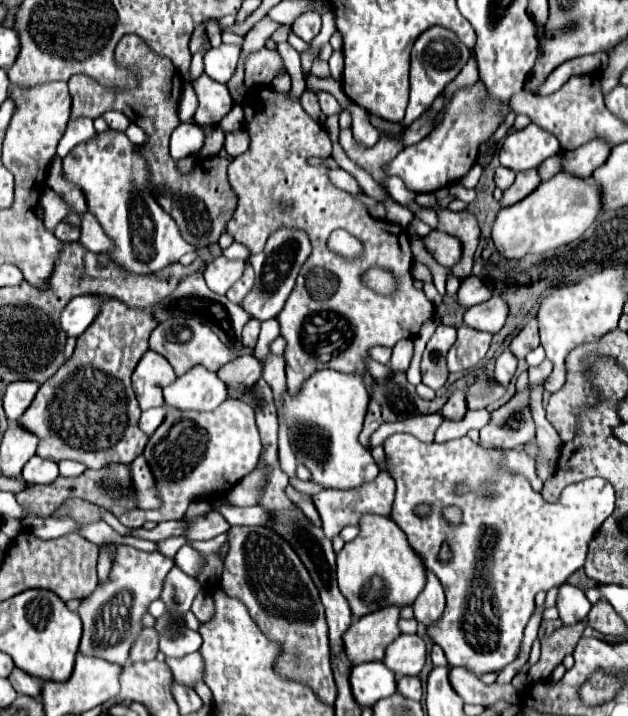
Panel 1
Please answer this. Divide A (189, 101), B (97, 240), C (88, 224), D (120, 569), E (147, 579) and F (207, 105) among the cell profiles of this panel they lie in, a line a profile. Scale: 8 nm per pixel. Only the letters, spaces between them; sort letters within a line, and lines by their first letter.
A
B C
D E
F

